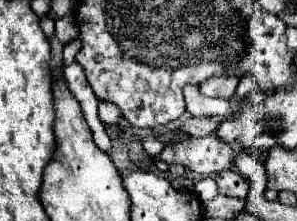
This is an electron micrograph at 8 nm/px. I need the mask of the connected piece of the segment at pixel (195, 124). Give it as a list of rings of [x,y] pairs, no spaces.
[[[188,118],[178,130],[176,134],[186,134],[186,136],[208,136],[212,132],[216,132],[220,126],[218,118]]]

